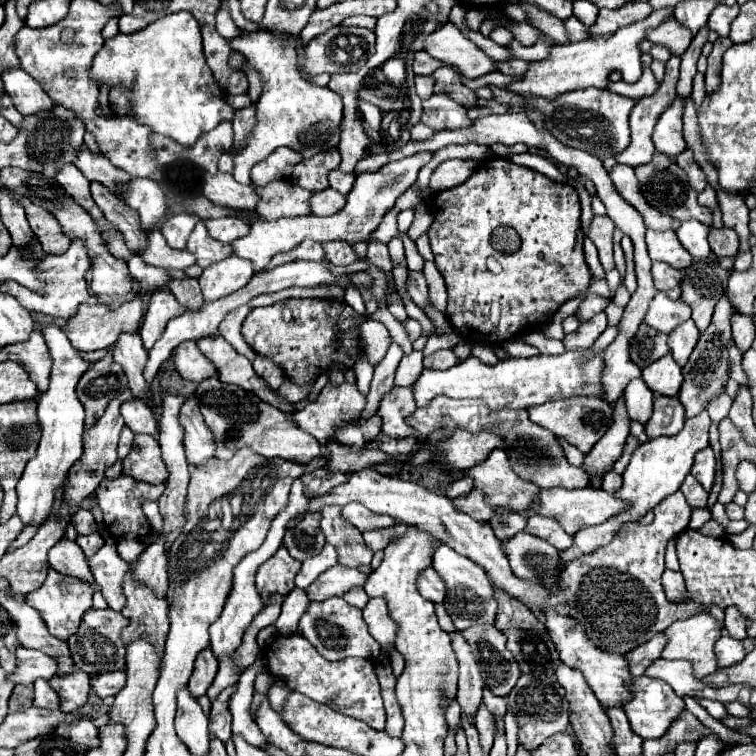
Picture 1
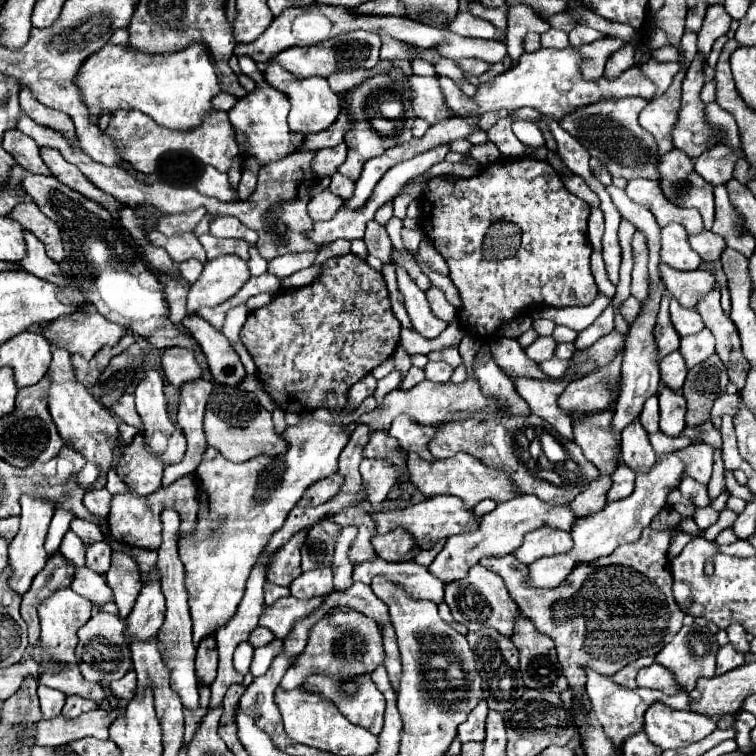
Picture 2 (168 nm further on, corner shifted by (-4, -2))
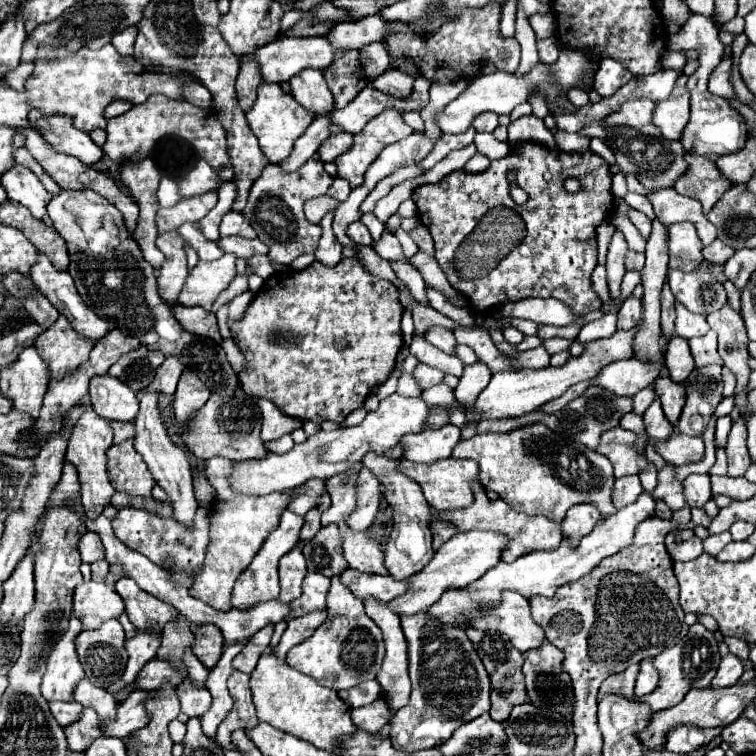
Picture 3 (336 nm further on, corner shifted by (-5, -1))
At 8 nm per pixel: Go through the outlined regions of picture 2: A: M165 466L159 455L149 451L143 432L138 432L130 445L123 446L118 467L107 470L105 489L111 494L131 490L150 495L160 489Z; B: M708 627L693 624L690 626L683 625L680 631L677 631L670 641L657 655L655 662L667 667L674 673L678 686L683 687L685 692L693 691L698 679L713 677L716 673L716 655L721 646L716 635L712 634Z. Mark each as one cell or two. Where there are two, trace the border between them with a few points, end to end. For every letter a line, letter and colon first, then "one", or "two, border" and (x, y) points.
A: two, border (115, 469), (117, 475), (129, 489)
B: one

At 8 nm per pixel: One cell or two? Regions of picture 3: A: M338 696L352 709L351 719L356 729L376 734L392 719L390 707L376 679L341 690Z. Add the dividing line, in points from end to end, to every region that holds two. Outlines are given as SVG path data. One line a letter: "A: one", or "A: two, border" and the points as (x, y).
A: two, border (382, 696), (366, 705), (351, 708)

